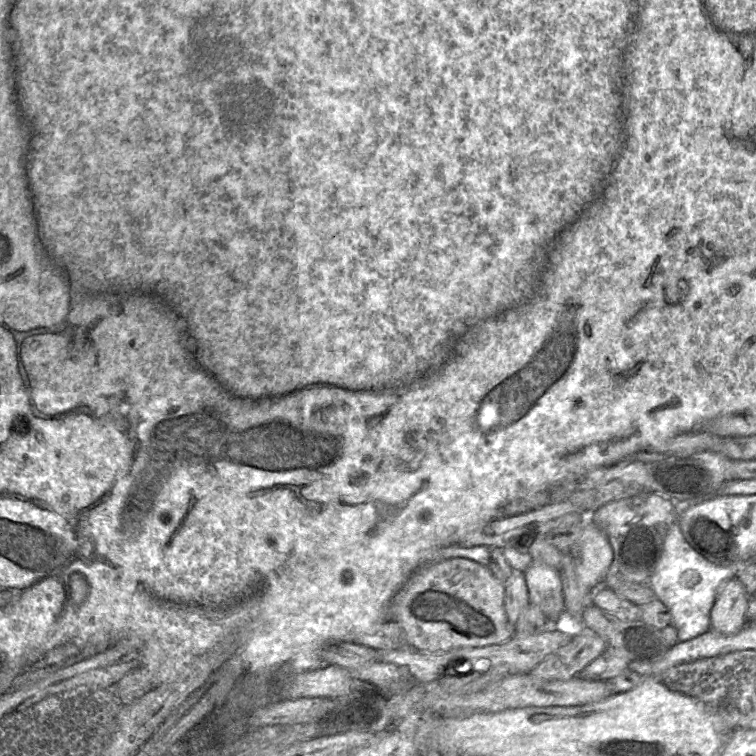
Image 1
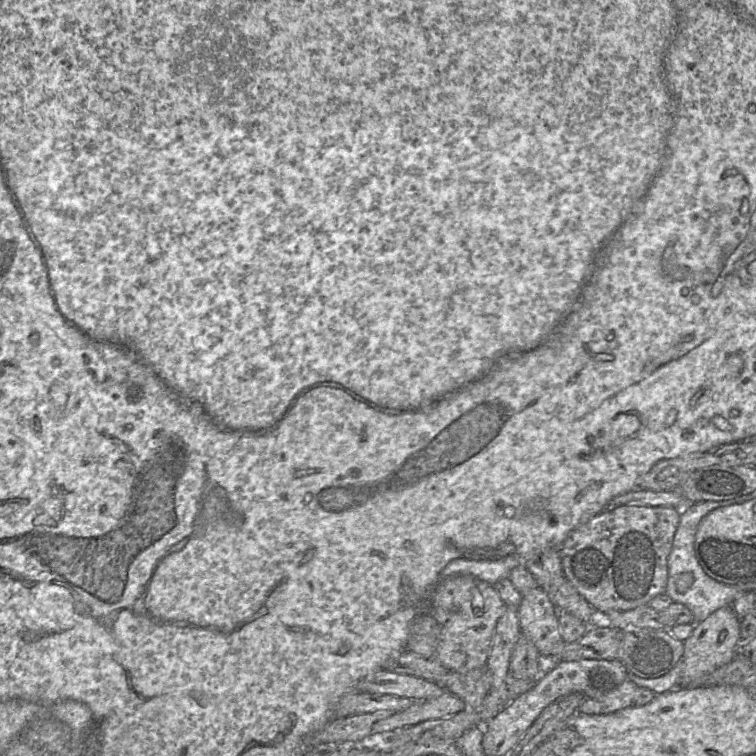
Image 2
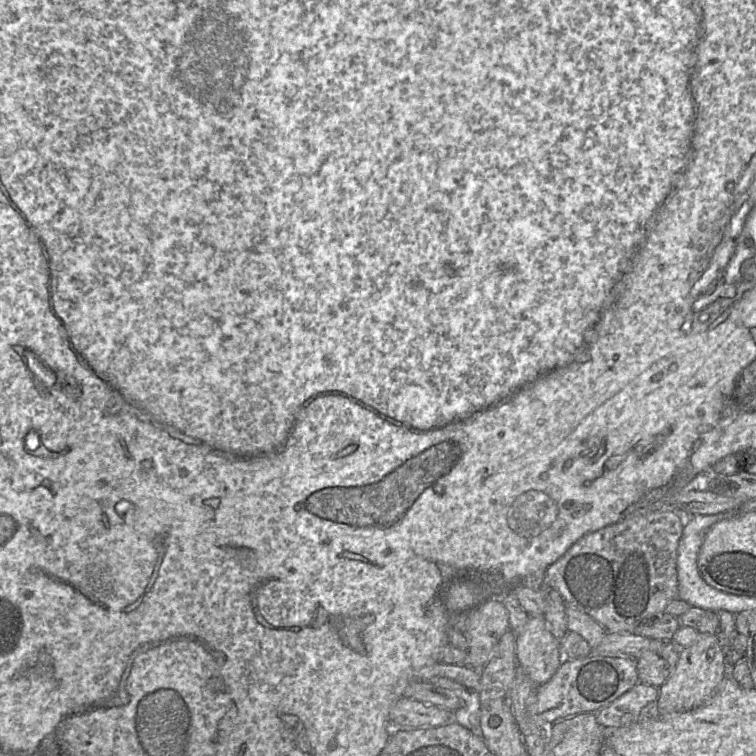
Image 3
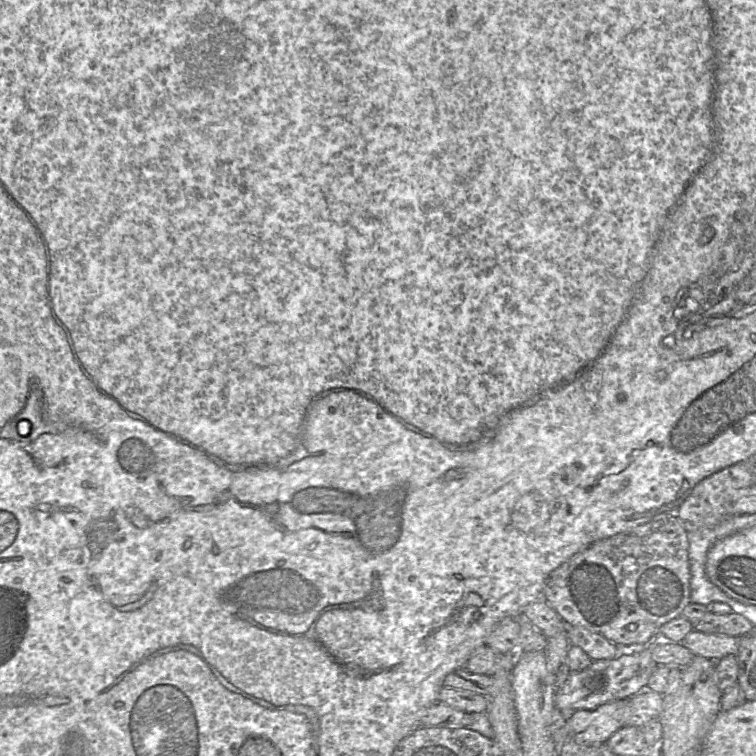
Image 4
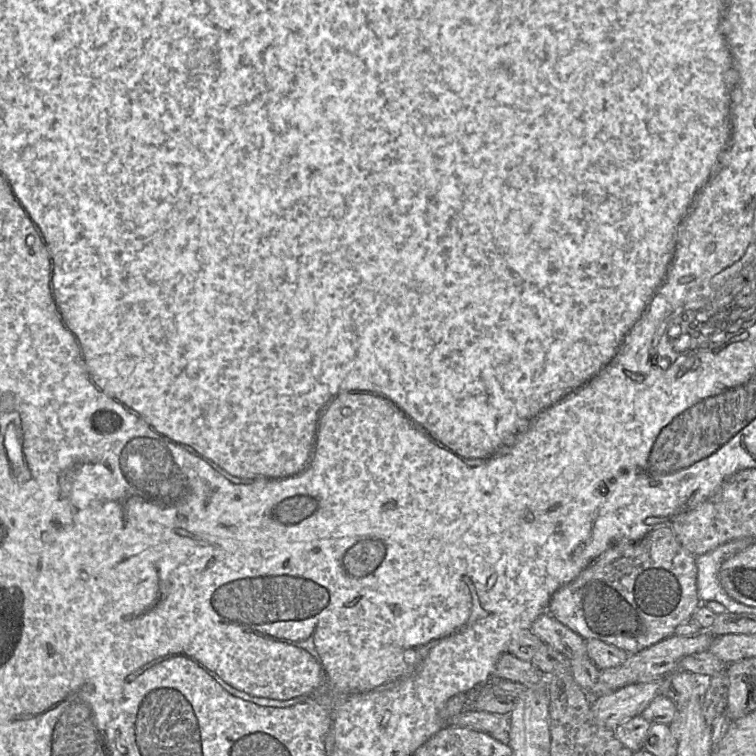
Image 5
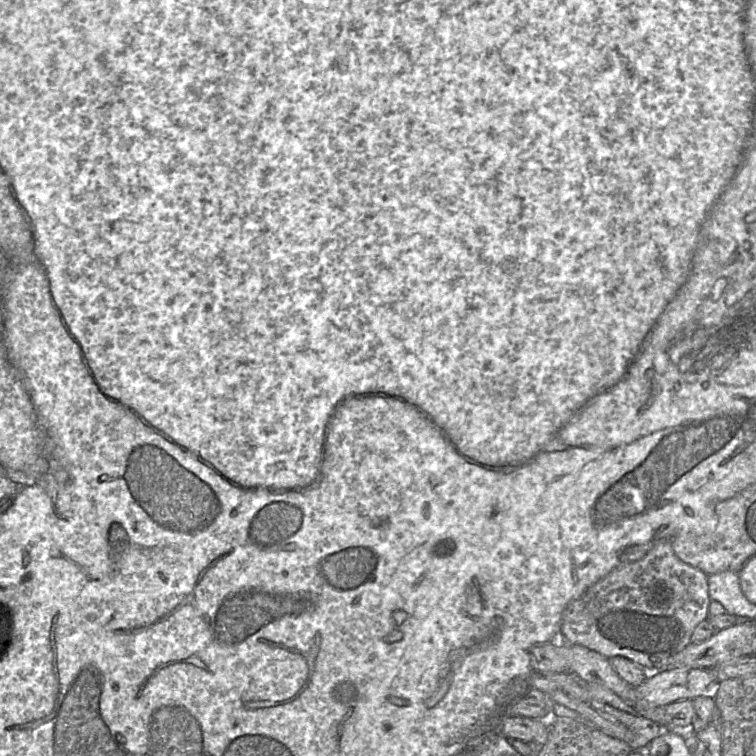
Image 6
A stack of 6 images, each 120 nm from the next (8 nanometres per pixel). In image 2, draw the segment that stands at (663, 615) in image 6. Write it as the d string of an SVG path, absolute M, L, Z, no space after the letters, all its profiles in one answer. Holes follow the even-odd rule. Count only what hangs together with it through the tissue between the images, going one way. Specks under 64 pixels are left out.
M669 506L607 509L575 528L560 547L562 569L571 585L595 609L628 611L665 594L668 557L680 515Z

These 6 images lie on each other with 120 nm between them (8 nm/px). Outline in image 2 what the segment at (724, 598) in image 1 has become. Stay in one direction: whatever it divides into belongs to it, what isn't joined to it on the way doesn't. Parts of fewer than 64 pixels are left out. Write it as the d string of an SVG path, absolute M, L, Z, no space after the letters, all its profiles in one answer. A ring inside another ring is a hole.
M732 606L722 607L701 622L694 625L690 636L683 641L681 660L681 675L678 681L680 688L697 688L702 680L719 667L727 664L739 651L741 620L732 610Z

